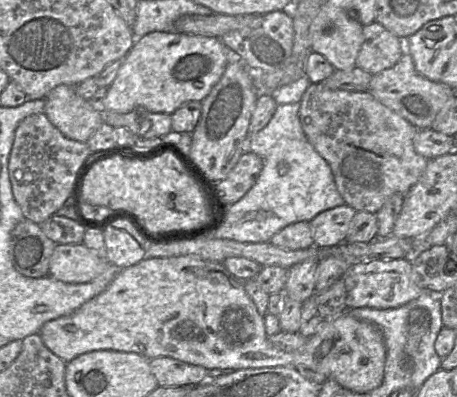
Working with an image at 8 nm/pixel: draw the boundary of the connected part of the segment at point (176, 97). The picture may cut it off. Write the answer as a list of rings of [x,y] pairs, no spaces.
[[[151,32],[136,41],[108,87],[106,111],[125,114],[136,108],[172,115],[190,101],[202,102],[221,79],[232,53],[220,38],[180,32]]]

